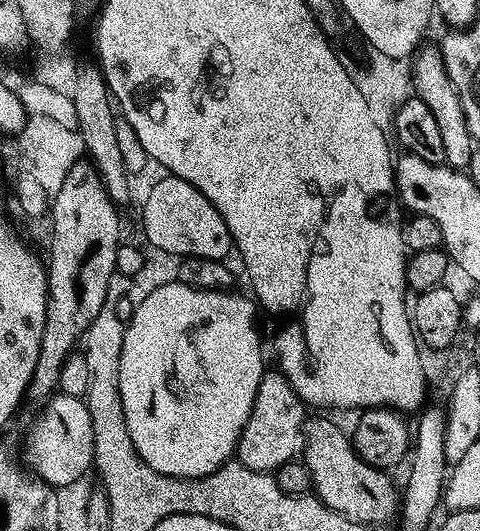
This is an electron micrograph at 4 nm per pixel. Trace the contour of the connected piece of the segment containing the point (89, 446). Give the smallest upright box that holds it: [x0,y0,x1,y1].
[24,393,94,489]

